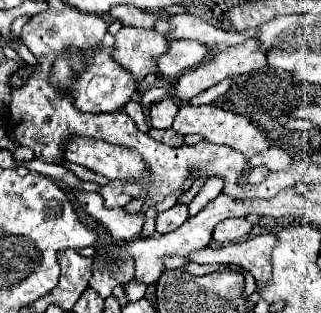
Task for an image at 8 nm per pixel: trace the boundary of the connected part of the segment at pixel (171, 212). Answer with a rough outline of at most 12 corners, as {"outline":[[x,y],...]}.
{"outline":[[187,205],[175,207],[157,215],[157,233],[169,233],[187,221]]}

